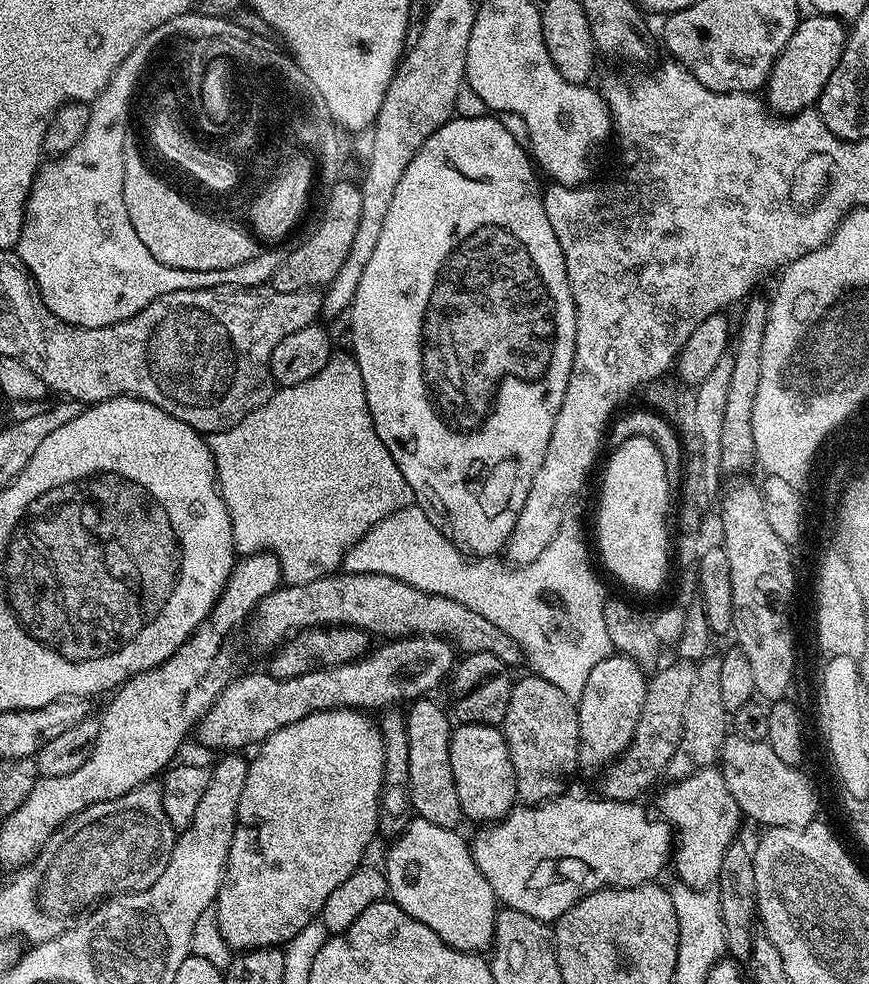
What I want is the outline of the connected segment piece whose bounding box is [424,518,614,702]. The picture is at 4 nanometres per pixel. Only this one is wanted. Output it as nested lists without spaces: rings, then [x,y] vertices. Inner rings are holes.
[[[573,518],[565,519],[558,530],[554,542],[538,554],[534,562],[523,566],[507,566],[500,568],[499,559],[476,558],[467,564],[465,553],[457,550],[454,554],[452,568],[436,568],[432,572],[432,580],[424,591],[434,596],[451,596],[459,604],[465,604],[474,614],[486,618],[486,622],[494,622],[498,630],[510,634],[514,642],[526,657],[533,673],[541,676],[546,682],[558,686],[562,694],[572,701],[579,701],[582,690],[586,690],[586,678],[590,678],[590,670],[598,666],[606,657],[613,655],[614,649],[610,642],[610,634],[606,630],[603,608],[606,593],[588,561],[588,544],[580,533],[580,524]]]

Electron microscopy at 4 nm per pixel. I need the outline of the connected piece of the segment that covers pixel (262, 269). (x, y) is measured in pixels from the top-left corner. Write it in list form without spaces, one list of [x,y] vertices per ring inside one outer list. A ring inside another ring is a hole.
[[[198,11],[183,12],[181,16],[174,17],[162,27],[156,28],[144,39],[134,46],[134,50],[118,66],[118,70],[112,76],[112,81],[102,89],[99,96],[91,101],[90,122],[86,126],[86,134],[82,134],[80,141],[64,155],[55,157],[51,162],[41,163],[32,189],[26,202],[24,221],[20,237],[15,246],[15,251],[27,266],[32,275],[32,283],[36,285],[36,291],[44,299],[44,305],[54,313],[62,322],[73,324],[79,328],[101,328],[122,322],[138,310],[150,306],[154,298],[162,298],[162,294],[174,294],[178,290],[202,290],[203,288],[259,288],[267,285],[278,266],[282,266],[286,255],[285,249],[280,246],[272,246],[269,250],[262,250],[250,262],[242,262],[242,266],[234,266],[230,269],[206,270],[195,272],[194,270],[174,269],[158,262],[150,254],[141,240],[133,234],[129,227],[128,217],[124,213],[124,204],[121,204],[121,145],[124,138],[125,104],[128,101],[129,89],[132,88],[133,79],[145,53],[148,53],[153,41],[157,41],[162,34],[171,33],[174,30],[182,30],[183,39],[193,40],[195,36],[212,35],[221,33],[230,36],[230,24],[220,22],[220,18],[214,18],[210,14],[202,14]]]

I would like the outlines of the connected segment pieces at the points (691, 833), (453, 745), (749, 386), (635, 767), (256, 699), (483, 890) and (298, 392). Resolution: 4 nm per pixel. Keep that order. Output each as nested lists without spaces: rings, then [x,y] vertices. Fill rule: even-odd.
[[[716,766],[698,770],[684,780],[669,783],[667,786],[669,788],[660,796],[660,809],[658,809],[658,812],[663,819],[672,825],[673,829],[678,833],[679,839],[680,836],[684,839],[685,852],[677,851],[675,853],[674,868],[676,864],[676,872],[680,875],[678,877],[679,883],[692,886],[699,881],[696,879],[700,876],[700,856],[695,852],[695,848],[699,844],[705,844],[710,851],[716,852],[716,854],[723,854],[740,832],[740,820],[742,821],[740,803],[730,794],[730,790],[724,781],[724,773]]]
[[[460,724],[453,731],[450,742],[450,770],[454,770],[458,802],[462,802],[462,810],[469,821],[503,820],[517,807],[514,766],[510,762],[510,750],[504,741],[504,733],[499,727],[491,724]]]
[[[753,295],[743,305],[744,317],[740,320],[740,329],[737,332],[735,329],[734,332],[734,351],[731,353],[734,358],[734,374],[730,376],[730,391],[726,393],[726,411],[722,421],[722,446],[720,447],[722,450],[720,466],[725,473],[744,472],[748,467],[753,467],[756,455],[754,398],[758,398],[758,378],[762,370],[762,337],[766,334],[769,301],[765,297],[763,300],[762,297],[755,296]]]
[[[692,662],[675,663],[666,665],[656,677],[648,680],[648,693],[642,702],[642,714],[638,718],[634,738],[628,744],[628,749],[603,769],[599,777],[599,795],[603,799],[639,801],[640,795],[659,776],[663,777],[667,773],[670,758],[674,758],[674,750],[678,750],[678,742],[682,738],[686,701],[690,698],[697,669],[697,665]]]
[[[417,634],[392,638],[381,644],[384,644],[381,648],[373,647],[358,660],[285,680],[269,676],[264,670],[249,676],[239,675],[222,690],[208,713],[197,723],[194,736],[208,748],[240,750],[243,744],[259,745],[270,734],[282,730],[282,726],[302,722],[302,718],[315,712],[331,708],[384,710],[389,706],[400,706],[396,704],[403,705],[432,694],[443,680],[445,683],[449,679],[458,660],[457,649],[442,636]]]
[[[409,819],[404,831],[391,841],[386,867],[388,896],[410,918],[430,926],[442,942],[459,952],[480,954],[493,945],[498,901],[486,874],[474,862],[469,841],[460,834],[454,828],[434,826],[434,822]]]
[[[337,351],[314,374],[314,378],[306,378],[306,382],[298,382],[298,386],[277,387],[272,396],[258,410],[246,414],[242,422],[230,426],[224,432],[213,432],[207,437],[208,449],[212,451],[216,467],[216,483],[221,498],[226,502],[226,510],[230,514],[234,546],[241,557],[254,556],[257,552],[271,552],[278,558],[280,574],[285,585],[314,582],[323,576],[331,576],[343,565],[344,555],[360,541],[368,531],[382,518],[394,514],[398,510],[409,507],[413,503],[410,482],[402,478],[402,470],[398,470],[398,462],[390,458],[390,450],[386,450],[386,442],[378,438],[378,430],[372,421],[372,415],[366,402],[366,386],[362,382],[362,370],[358,370],[355,356],[347,351]]]

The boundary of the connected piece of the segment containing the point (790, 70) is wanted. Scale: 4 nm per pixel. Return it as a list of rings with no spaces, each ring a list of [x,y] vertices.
[[[805,15],[794,34],[790,34],[790,42],[786,42],[774,62],[772,73],[768,75],[766,103],[773,113],[785,118],[795,116],[804,108],[813,107],[819,101],[826,82],[830,82],[830,74],[834,74],[834,66],[838,66],[842,58],[844,43],[848,40],[849,29],[845,21],[836,16],[811,15]]]

